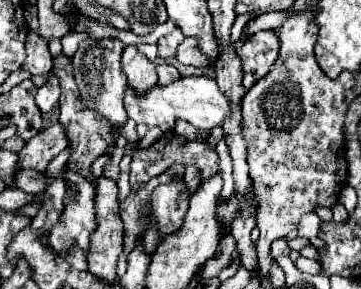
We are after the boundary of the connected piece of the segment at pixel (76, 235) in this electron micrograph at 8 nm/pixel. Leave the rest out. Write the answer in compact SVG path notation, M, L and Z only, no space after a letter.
M71 177L71 181L75 181L75 187L79 189L79 197L75 197L75 201L67 201L67 197L65 197L65 211L59 217L57 225L49 233L49 245L57 253L61 253L73 269L87 271L87 253L89 253L89 247L91 247L91 235L95 233L95 225L97 225L95 203L93 203L95 187L93 187L93 183L83 181L83 177Z

